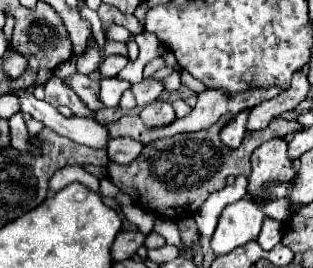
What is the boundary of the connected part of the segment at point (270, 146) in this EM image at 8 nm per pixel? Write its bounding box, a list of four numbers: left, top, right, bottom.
[247,138,295,196]

